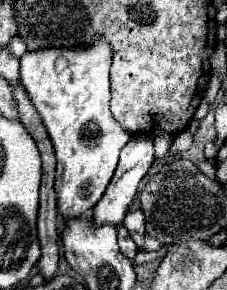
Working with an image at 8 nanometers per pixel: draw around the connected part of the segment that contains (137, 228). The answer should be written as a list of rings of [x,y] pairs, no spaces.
[[[141,210],[127,212],[127,216],[123,220],[123,226],[129,230],[135,244],[143,246],[143,242],[145,242],[145,216],[143,216],[143,212]]]

